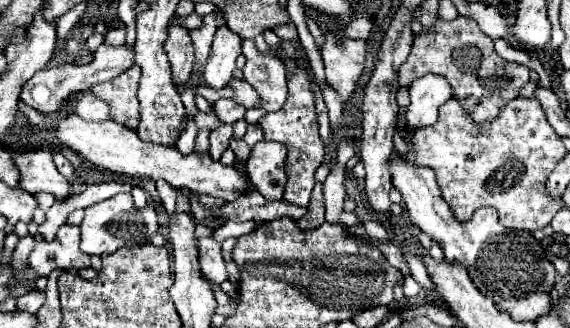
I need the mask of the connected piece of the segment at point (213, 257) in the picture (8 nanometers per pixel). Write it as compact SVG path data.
M212 237L198 239L198 259L200 259L200 271L204 279L212 285L222 285L228 279L226 263L220 253L220 243L216 243Z

